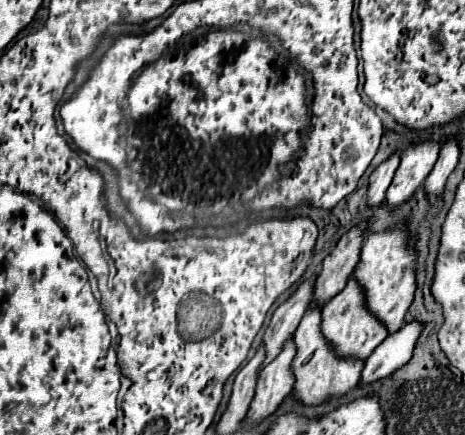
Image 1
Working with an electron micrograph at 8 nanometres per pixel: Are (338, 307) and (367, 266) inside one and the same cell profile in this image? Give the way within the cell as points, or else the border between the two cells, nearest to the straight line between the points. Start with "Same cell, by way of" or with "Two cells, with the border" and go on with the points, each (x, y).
Two cells, with the border (351, 278), (361, 287), (366, 298), (365, 306), (367, 310), (381, 324), (385, 325), (388, 335)

